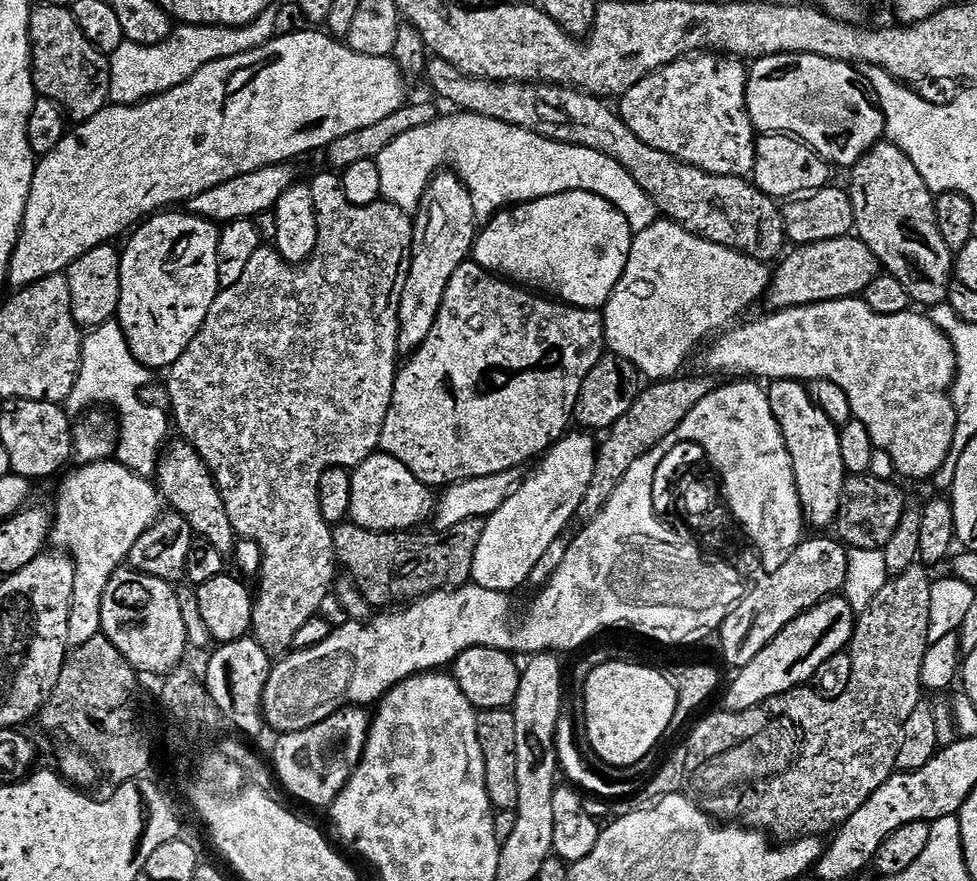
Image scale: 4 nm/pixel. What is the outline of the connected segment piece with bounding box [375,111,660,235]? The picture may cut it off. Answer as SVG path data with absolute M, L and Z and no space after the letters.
M461 111L458 116L444 116L441 115L432 124L424 125L418 129L412 129L408 133L402 134L400 137L394 138L392 142L380 154L375 158L376 165L378 166L378 178L382 178L382 186L380 187L381 197L387 203L398 206L402 211L409 214L419 213L422 207L422 201L424 199L424 191L431 184L433 176L437 172L441 171L445 166L453 160L455 171L458 173L461 180L464 181L468 186L468 191L471 192L473 200L476 201L476 211L481 217L488 218L493 214L507 209L509 206L515 206L517 204L527 204L529 200L541 200L547 196L557 196L558 194L566 194L567 192L589 192L595 196L606 198L607 201L611 202L616 209L630 222L631 230L633 235L641 233L642 230L646 230L650 225L655 224L659 219L660 213L657 206L651 200L650 196L638 186L638 183L634 181L634 178L630 176L629 172L624 169L618 162L614 161L613 158L607 157L602 153L596 153L594 150L580 148L578 145L563 144L560 141L551 140L548 137L542 137L538 133L532 133L528 129L516 128L514 125L503 124L502 121L494 121L488 117L476 116L472 112Z

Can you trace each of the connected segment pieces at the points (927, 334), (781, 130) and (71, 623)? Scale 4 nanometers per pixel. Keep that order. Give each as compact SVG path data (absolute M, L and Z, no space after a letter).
M862 298L850 300L824 300L821 304L805 304L795 308L780 308L776 313L766 314L766 322L759 319L759 327L745 326L744 329L732 330L732 338L728 338L728 330L721 331L715 337L718 346L710 346L708 360L714 367L722 372L729 372L732 378L759 378L764 382L775 380L797 380L809 382L812 380L829 380L843 392L849 402L849 408L855 420L865 427L866 434L872 439L873 449L885 452L890 459L896 463L896 468L904 476L909 476L912 480L924 480L935 477L937 470L944 465L944 459L948 457L946 447L946 428L940 425L940 403L945 403L946 393L951 389L954 379L954 353L952 345L945 333L936 330L924 316L919 316L919 311L909 310L894 314L893 316L879 316L872 312Z
M778 52L775 56L761 56L753 64L756 65L753 68L751 65L748 72L748 113L757 133L787 134L803 140L829 165L844 170L857 164L884 136L884 116L866 91L862 76L853 65L809 52Z
M115 459L101 460L75 469L77 472L64 484L60 492L60 513L54 516L54 540L61 549L74 557L76 568L76 589L73 594L73 608L68 614L68 643L73 649L83 649L86 642L101 635L100 617L104 607L104 592L108 579L127 561L130 550L142 534L152 527L162 515L162 497L158 488L147 476L139 476Z

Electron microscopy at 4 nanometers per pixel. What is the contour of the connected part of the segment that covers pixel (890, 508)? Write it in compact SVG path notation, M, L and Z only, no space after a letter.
M849 475L844 481L844 488L840 491L840 504L836 508L834 529L836 536L844 544L849 544L849 549L862 551L874 551L883 549L896 528L900 525L900 515L904 509L904 502L900 498L900 492L892 484L883 484L880 480L870 480L863 475Z

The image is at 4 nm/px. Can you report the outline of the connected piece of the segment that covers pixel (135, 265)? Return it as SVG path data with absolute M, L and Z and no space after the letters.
M184 210L161 211L131 233L132 241L129 242L128 249L123 249L120 262L123 275L120 277L118 323L127 335L128 344L135 352L136 359L145 368L171 369L178 358L182 358L194 337L207 325L209 316L217 307L216 295L221 295L222 292L220 234L221 229L213 221Z

